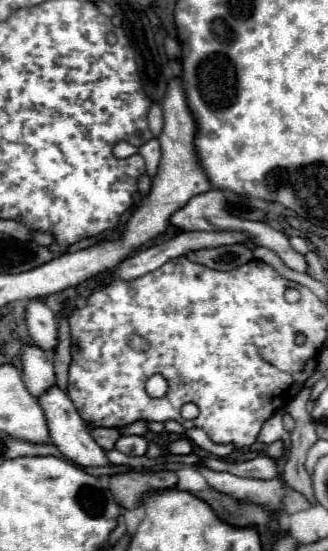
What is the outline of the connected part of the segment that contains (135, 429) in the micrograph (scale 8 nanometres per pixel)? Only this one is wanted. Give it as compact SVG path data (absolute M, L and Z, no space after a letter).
M136 421L119 429L121 435L140 435L145 436L148 431L147 423L145 421Z

